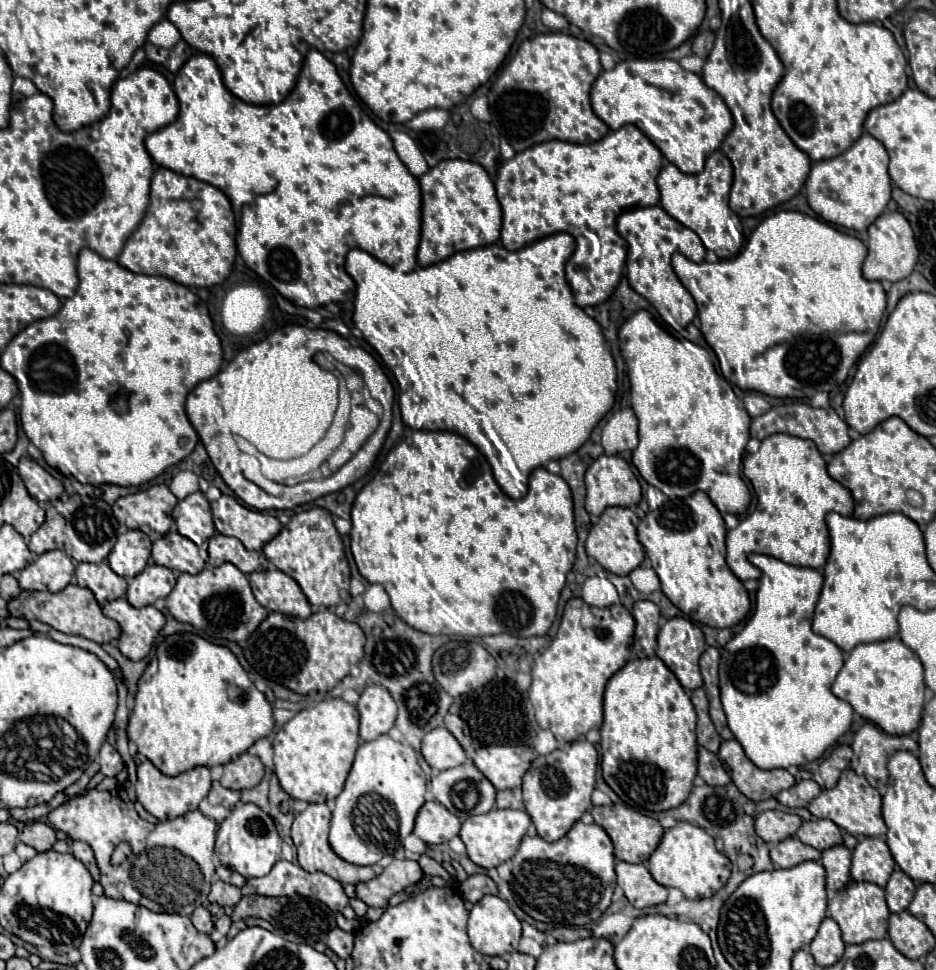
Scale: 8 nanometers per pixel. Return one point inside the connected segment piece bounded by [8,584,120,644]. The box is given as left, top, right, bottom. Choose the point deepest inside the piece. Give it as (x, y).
(75, 611)

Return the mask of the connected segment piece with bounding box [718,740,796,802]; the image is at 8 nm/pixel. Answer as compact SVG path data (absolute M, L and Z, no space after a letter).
M724 740L718 758L728 768L736 788L754 802L768 800L796 782L788 770L760 770L754 766L736 740Z

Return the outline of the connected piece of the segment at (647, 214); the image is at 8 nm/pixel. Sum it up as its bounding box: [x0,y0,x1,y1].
[616,206,706,331]

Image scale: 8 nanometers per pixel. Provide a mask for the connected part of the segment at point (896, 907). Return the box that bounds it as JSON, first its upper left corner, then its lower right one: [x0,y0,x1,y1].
[886,866,916,912]

